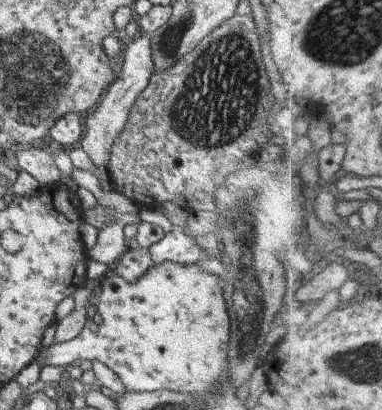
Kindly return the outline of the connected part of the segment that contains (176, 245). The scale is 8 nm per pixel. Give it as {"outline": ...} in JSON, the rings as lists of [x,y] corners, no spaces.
{"outline":[[[180,229],[165,233],[157,243],[148,246],[146,251],[150,255],[152,267],[164,261],[170,261],[176,265],[192,265],[202,260],[200,247]]]}

